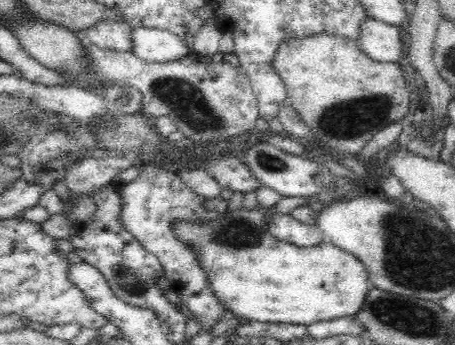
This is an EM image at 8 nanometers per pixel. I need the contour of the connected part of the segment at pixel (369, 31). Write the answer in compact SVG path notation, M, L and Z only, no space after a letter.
M367 18L359 25L357 47L374 61L400 62L405 54L405 42L399 37L399 27Z

